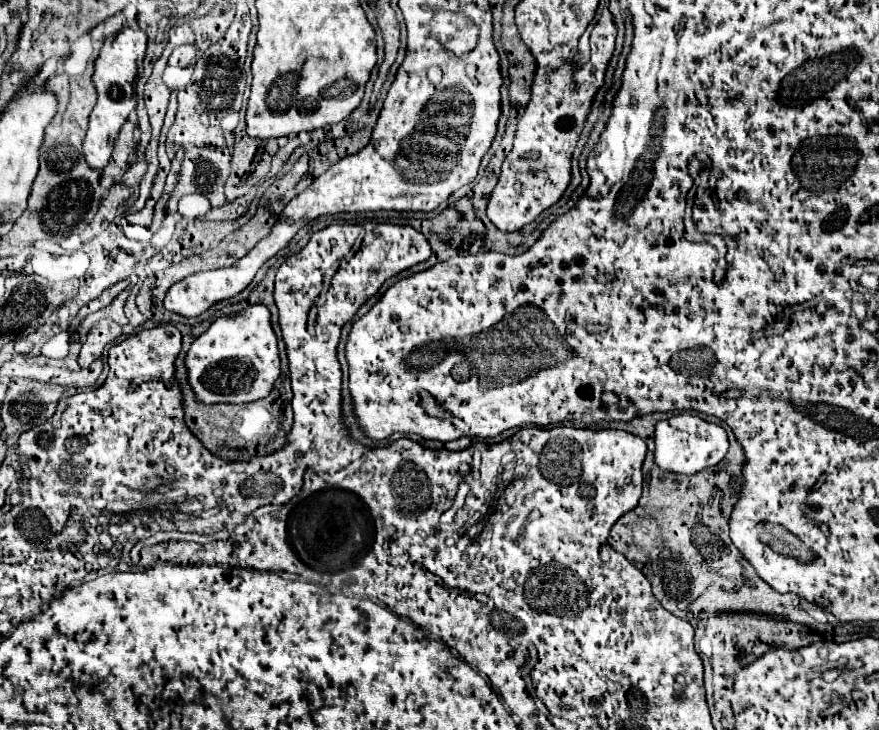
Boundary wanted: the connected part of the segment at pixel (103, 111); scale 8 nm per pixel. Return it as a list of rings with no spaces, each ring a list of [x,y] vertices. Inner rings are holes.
[[[123,29],[113,37],[107,37],[101,49],[101,55],[95,61],[95,73],[93,73],[93,83],[97,89],[97,105],[91,111],[89,117],[89,129],[87,137],[83,141],[83,155],[89,167],[93,169],[103,169],[113,155],[115,139],[125,125],[127,117],[131,111],[137,107],[137,97],[135,97],[135,77],[137,77],[137,61],[143,61],[147,51],[147,35],[143,31],[133,31],[133,29]]]

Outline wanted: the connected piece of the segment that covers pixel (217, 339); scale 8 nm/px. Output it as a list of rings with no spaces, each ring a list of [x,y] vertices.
[[[251,305],[235,315],[219,317],[203,335],[199,335],[187,357],[185,365],[189,369],[189,383],[193,391],[199,395],[199,401],[211,405],[211,403],[253,403],[259,399],[265,399],[273,383],[281,375],[281,359],[279,359],[279,347],[277,347],[277,335],[271,327],[271,313],[265,305]]]

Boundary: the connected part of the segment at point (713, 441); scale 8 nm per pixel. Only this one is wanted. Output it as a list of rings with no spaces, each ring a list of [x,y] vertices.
[[[675,415],[667,421],[659,421],[655,427],[655,463],[673,473],[697,473],[701,469],[707,469],[711,465],[717,465],[729,449],[729,437],[727,431],[719,425],[713,425],[697,415]]]

